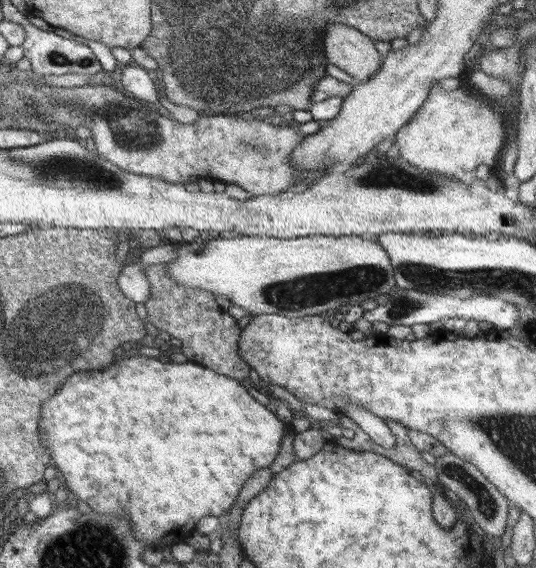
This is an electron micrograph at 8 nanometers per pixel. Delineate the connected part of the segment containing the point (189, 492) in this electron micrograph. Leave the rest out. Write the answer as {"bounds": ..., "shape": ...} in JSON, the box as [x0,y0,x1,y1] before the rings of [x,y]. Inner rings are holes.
{"bounds":[37,355,283,548],"shape":[[[132,355],[130,357],[121,356],[114,359],[112,364],[107,364],[106,368],[95,371],[82,371],[66,377],[66,382],[62,383],[54,395],[45,400],[41,406],[40,416],[37,422],[39,434],[39,444],[45,448],[50,457],[53,472],[57,473],[63,486],[70,492],[70,502],[80,500],[86,504],[90,510],[98,514],[122,514],[130,520],[134,538],[144,547],[164,548],[171,547],[179,543],[185,543],[189,535],[197,530],[198,522],[204,516],[218,516],[227,512],[229,506],[240,494],[245,480],[261,468],[266,468],[273,462],[277,455],[278,447],[281,446],[281,436],[283,424],[276,420],[276,415],[268,412],[264,406],[260,406],[254,398],[250,398],[240,386],[239,382],[234,382],[228,376],[214,372],[196,363],[185,361],[184,363],[158,362],[154,357],[144,355]]]}

